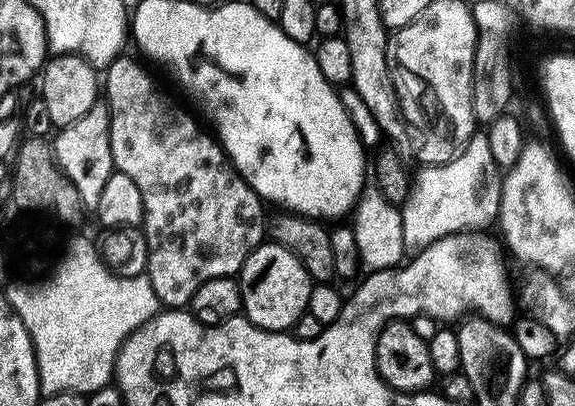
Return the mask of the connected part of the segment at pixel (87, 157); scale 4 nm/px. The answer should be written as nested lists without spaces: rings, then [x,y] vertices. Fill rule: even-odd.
[[[97,101],[79,120],[60,127],[56,134],[57,139],[51,142],[51,151],[58,169],[77,189],[82,207],[95,208],[99,204],[99,195],[103,193],[103,184],[107,184],[109,175],[115,170],[109,143],[109,103]]]

